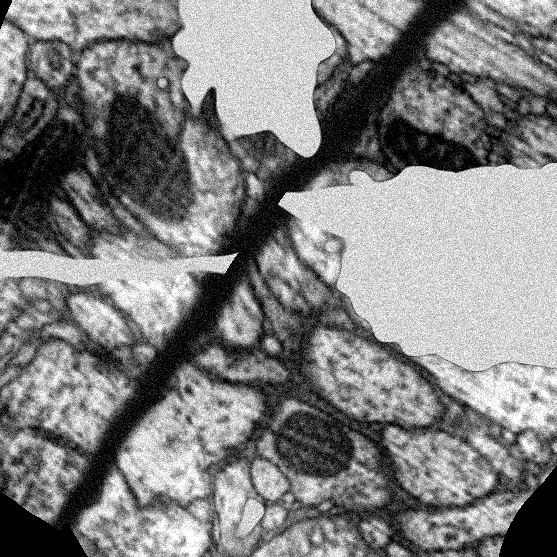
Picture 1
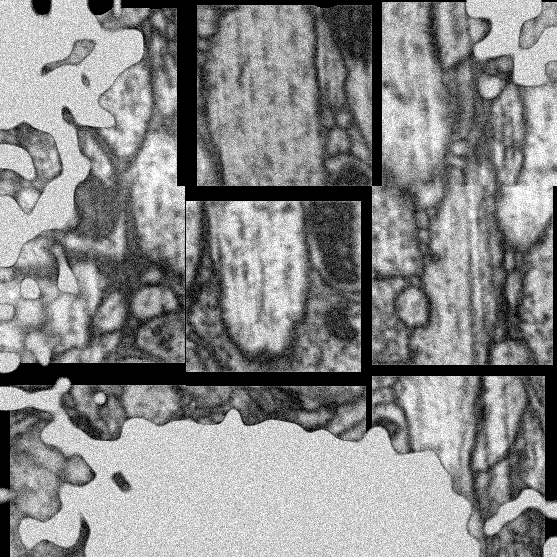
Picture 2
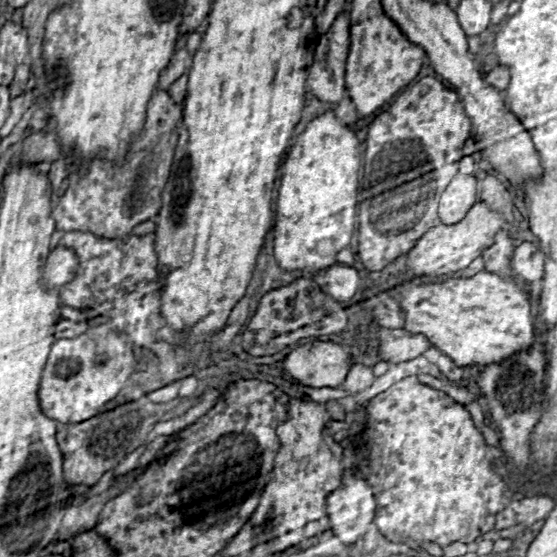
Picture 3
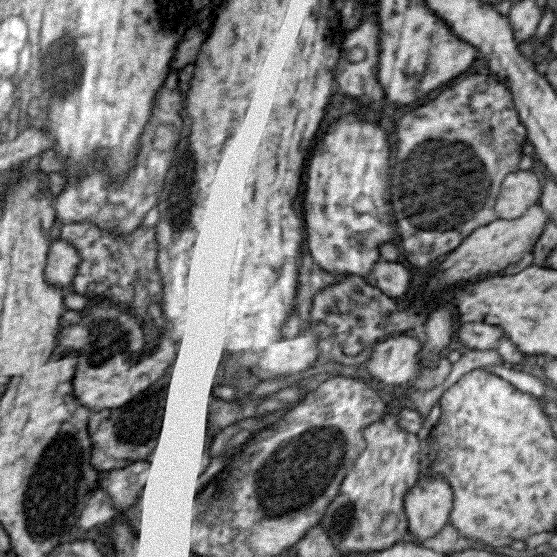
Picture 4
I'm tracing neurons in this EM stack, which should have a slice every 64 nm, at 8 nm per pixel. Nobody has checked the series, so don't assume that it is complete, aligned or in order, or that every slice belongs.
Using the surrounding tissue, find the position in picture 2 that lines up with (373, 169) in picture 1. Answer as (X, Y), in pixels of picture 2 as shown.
(297, 270)

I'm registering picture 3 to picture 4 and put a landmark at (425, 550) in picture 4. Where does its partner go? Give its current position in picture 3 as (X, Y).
(349, 556)

